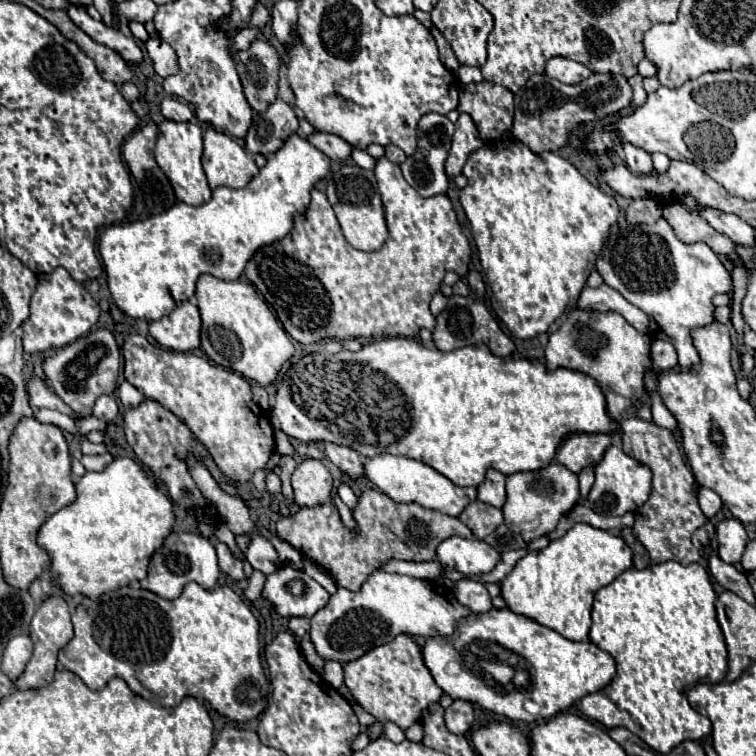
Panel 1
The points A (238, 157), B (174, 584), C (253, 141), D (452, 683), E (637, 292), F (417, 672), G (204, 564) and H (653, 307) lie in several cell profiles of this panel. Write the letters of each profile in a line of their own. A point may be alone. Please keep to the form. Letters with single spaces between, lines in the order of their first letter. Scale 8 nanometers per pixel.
A
B G
C
D
E H
F

